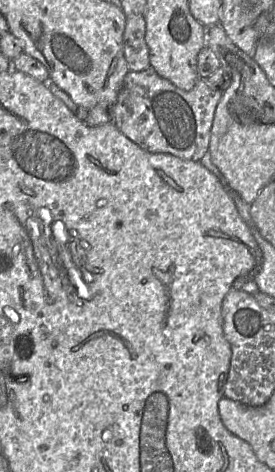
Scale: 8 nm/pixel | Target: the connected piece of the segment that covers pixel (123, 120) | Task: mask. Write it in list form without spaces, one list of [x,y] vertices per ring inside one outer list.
[[[149,67],[143,71],[129,71],[123,81],[116,102],[112,105],[113,123],[132,142],[151,153],[169,153],[188,161],[200,161],[209,149],[211,128],[222,92],[198,79],[193,89],[184,91]]]

